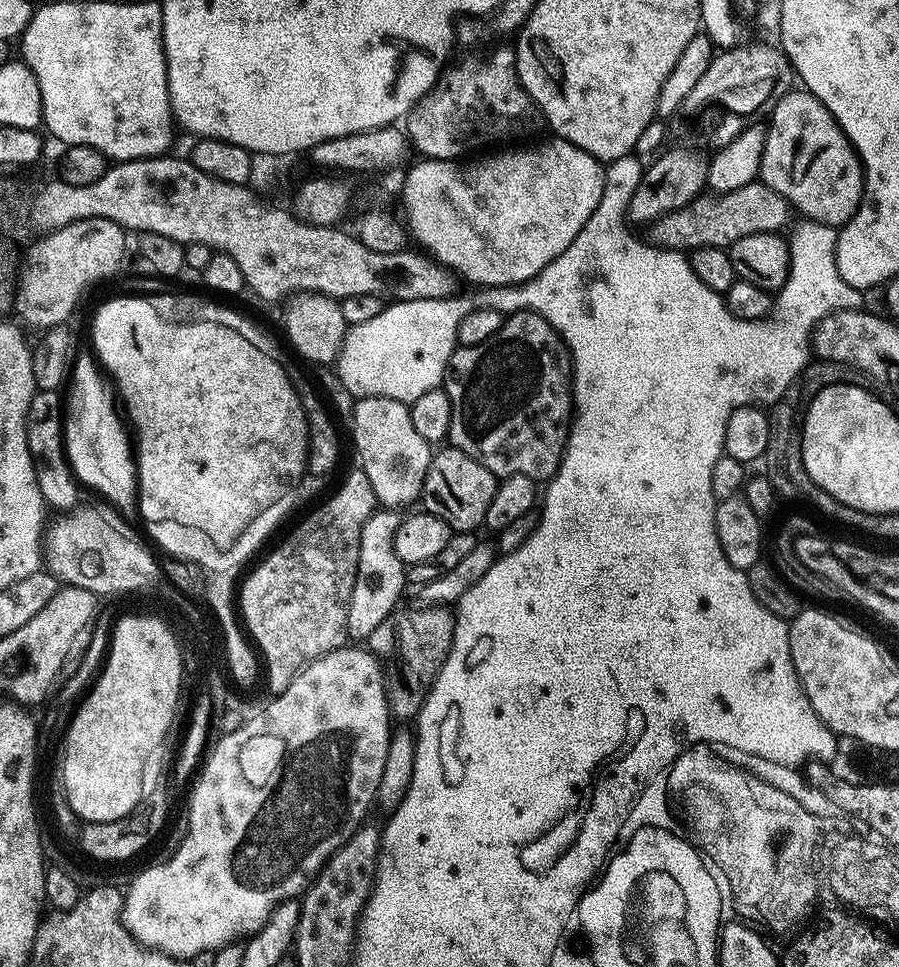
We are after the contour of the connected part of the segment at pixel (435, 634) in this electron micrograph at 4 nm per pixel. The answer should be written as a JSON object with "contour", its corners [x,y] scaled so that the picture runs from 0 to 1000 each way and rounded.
{"contour":[[[494,627],[471,628],[458,629],[449,634],[446,632],[439,639],[433,640],[429,647],[418,657],[409,659],[407,663],[408,669],[419,675],[427,676],[432,669],[436,669],[440,670],[442,676],[445,677],[445,695],[449,698],[449,707],[454,711],[435,713],[434,736],[437,741],[462,741],[466,737],[468,728],[476,720],[476,713],[487,701],[505,664],[507,637],[498,634],[499,630]]]}

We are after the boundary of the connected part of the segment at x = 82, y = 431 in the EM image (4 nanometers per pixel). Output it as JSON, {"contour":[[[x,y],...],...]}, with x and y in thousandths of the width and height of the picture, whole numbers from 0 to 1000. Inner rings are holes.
{"contour":[[[99,361],[90,365],[88,363],[83,367],[77,399],[78,406],[73,405],[71,410],[71,462],[81,491],[90,502],[96,501],[100,505],[108,504],[110,509],[132,527],[138,537],[150,539],[155,535],[155,491],[149,475],[147,453],[143,446],[141,449],[129,424],[131,414],[128,402]]]}

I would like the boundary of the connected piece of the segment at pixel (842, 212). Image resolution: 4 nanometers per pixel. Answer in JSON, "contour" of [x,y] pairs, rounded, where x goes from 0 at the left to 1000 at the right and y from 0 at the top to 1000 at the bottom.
{"contour":[[[898,93],[879,94],[858,112],[859,125],[852,128],[854,142],[850,148],[844,185],[875,207],[884,218],[887,215],[891,224],[933,237],[957,216],[957,208],[961,206],[961,171],[957,169],[951,151],[944,147],[923,114],[919,114],[917,107]]]}

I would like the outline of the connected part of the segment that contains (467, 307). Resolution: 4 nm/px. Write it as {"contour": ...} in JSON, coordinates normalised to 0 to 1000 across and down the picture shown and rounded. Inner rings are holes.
{"contour":[[[515,304],[508,305],[501,310],[446,310],[444,312],[433,313],[418,329],[412,330],[409,333],[390,336],[383,344],[383,357],[378,363],[378,369],[374,371],[372,384],[378,388],[378,393],[383,396],[383,401],[387,405],[393,405],[393,411],[404,412],[407,410],[419,410],[420,412],[438,412],[446,414],[452,419],[457,419],[458,415],[469,412],[469,407],[474,407],[474,403],[483,403],[491,400],[494,390],[498,384],[498,371],[502,370],[505,357],[507,356],[507,341],[512,336],[514,329],[518,325],[523,325],[526,321],[526,311],[519,310]]]}

